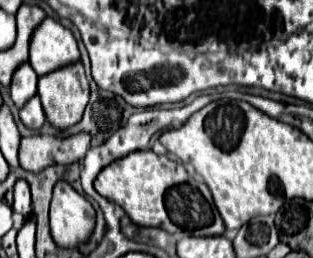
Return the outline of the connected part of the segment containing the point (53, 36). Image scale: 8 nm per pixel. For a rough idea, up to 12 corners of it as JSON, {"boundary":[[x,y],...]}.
{"boundary":[[45,18],[31,38],[37,76],[79,62],[71,30]]}

